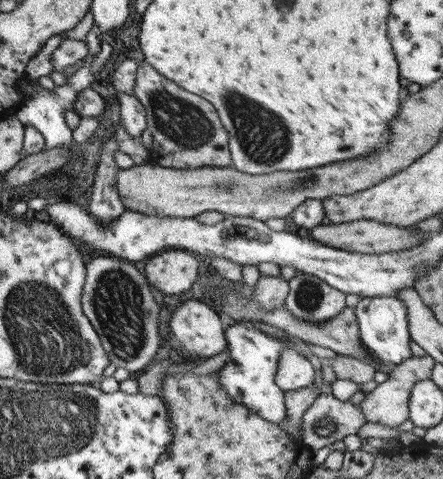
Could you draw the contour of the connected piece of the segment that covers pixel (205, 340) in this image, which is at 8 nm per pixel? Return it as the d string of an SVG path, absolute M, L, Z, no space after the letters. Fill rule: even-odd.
M191 299L181 303L180 306L175 308L175 314L172 315L166 327L167 338L178 340L180 346L175 351L179 353L182 359L196 360L201 358L202 361L205 361L225 351L228 346L221 317L215 311L215 308L201 300Z

